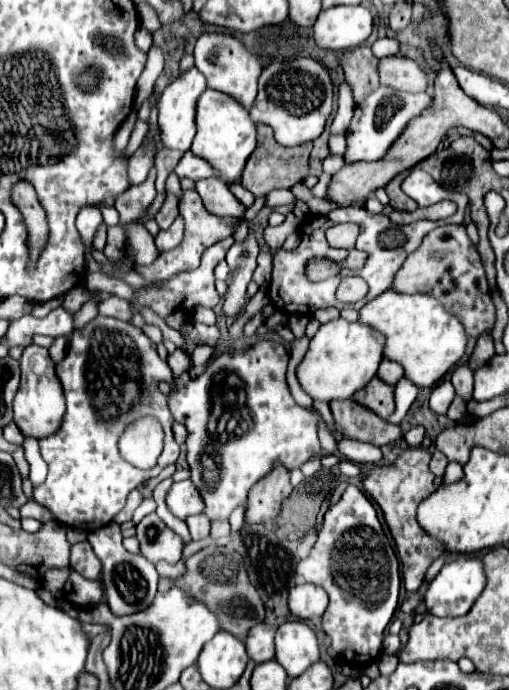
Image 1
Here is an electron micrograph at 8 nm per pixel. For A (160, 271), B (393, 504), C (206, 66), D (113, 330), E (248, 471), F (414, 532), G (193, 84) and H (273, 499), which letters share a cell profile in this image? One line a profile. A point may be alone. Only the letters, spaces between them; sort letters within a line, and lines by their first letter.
A
B F
C
D
E
G
H

